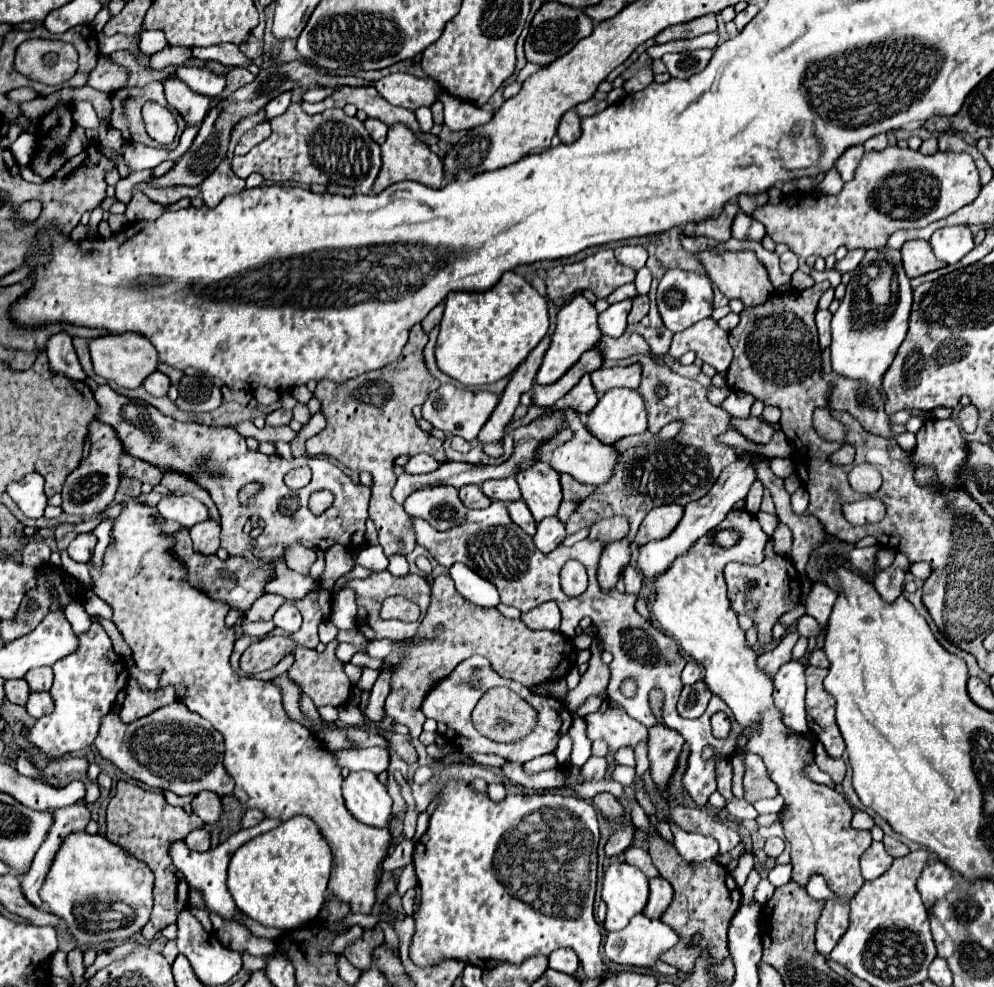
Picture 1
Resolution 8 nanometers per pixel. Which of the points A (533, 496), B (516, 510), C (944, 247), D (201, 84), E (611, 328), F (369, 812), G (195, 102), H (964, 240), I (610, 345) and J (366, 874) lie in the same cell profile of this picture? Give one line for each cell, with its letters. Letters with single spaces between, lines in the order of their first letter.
A
B
C H
D
E
F
G
I
J

